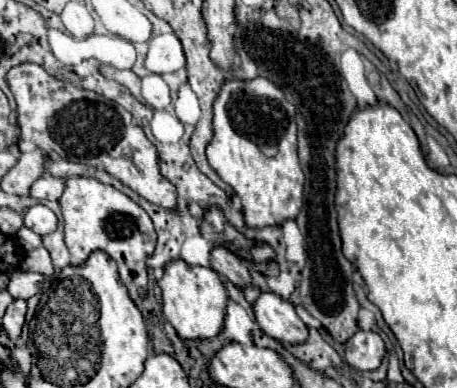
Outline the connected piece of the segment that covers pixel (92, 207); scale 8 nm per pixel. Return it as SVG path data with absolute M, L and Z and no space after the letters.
M67 178L59 204L65 218L65 244L71 254L71 264L83 266L91 252L103 250L117 262L121 282L137 296L147 298L147 260L157 244L149 214L129 196L109 184L97 182L95 178Z

